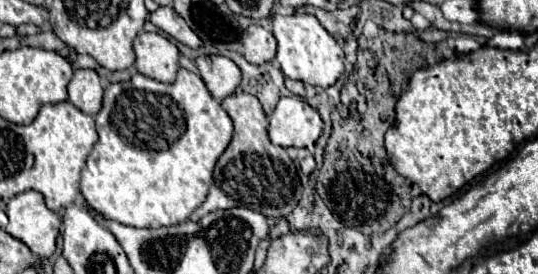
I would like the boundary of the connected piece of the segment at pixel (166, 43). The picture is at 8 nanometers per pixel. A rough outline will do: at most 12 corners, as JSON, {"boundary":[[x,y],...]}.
{"boundary":[[159,33],[133,39],[135,67],[155,81],[173,83],[177,47]]}

